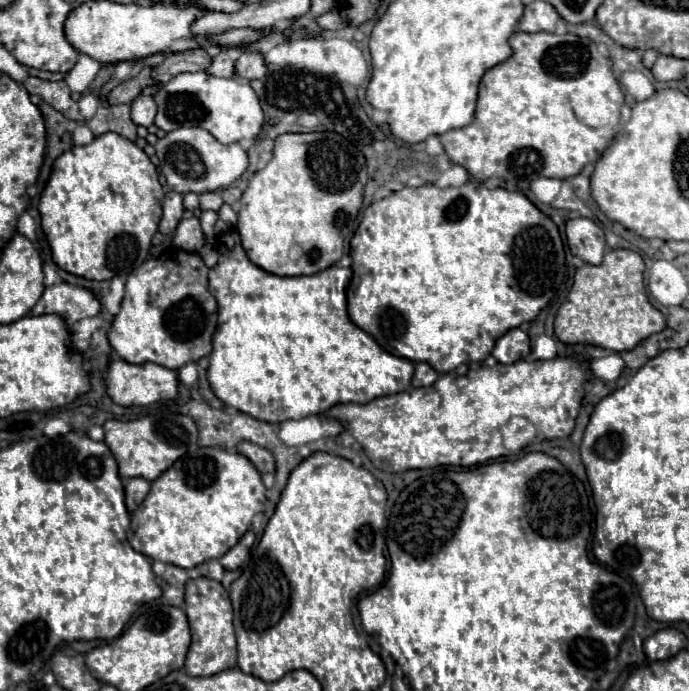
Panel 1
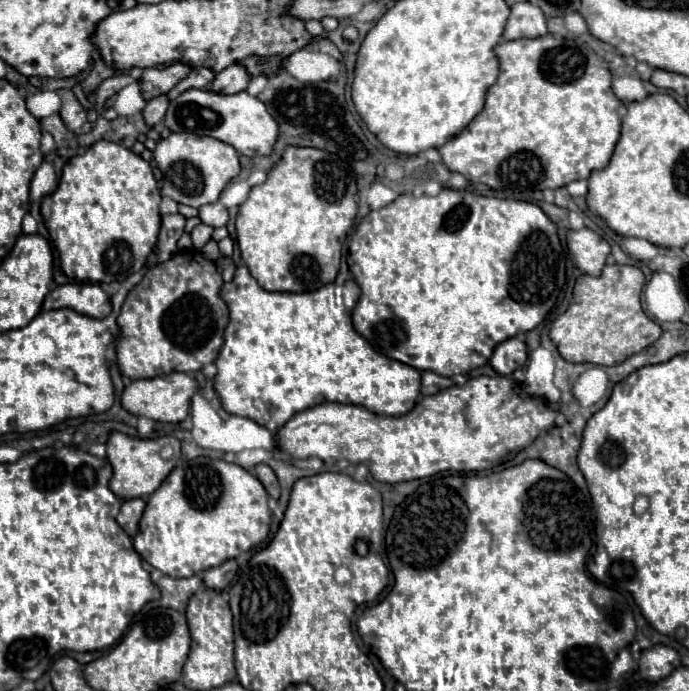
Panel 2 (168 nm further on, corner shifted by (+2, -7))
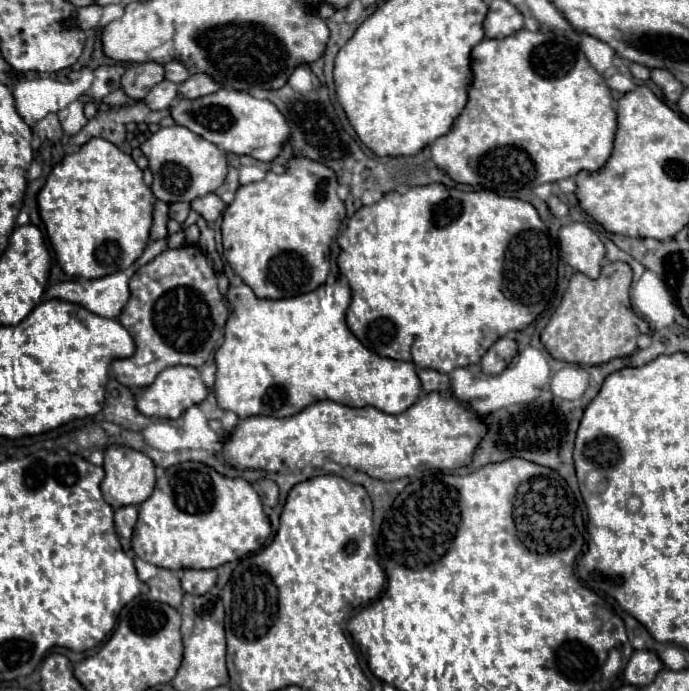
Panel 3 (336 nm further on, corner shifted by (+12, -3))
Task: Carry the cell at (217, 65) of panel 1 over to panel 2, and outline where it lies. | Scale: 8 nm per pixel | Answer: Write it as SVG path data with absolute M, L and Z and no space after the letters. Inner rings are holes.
M192 68L192 72L182 82L178 82L178 86L174 86L174 90L170 90L166 96L170 100L174 100L178 94L182 94L188 88L206 88L212 80L214 80L214 70L210 70L210 68Z

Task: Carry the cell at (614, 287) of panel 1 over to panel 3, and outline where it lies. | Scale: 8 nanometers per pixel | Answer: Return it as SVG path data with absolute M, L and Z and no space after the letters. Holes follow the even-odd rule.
M606 262L602 266L600 278L596 280L576 272L570 278L560 306L554 310L540 336L540 342L552 354L552 358L570 364L596 366L618 356L632 356L638 348L638 336L648 334L650 328L640 316L634 314L630 306L630 284L632 268L626 262Z

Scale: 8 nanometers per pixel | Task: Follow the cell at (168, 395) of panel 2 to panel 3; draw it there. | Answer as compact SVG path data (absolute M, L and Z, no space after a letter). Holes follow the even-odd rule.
M172 366L172 368L162 370L152 386L140 390L136 396L136 402L138 402L138 410L146 416L176 420L184 410L200 404L206 396L208 396L208 388L200 378L198 368L194 368L194 366Z

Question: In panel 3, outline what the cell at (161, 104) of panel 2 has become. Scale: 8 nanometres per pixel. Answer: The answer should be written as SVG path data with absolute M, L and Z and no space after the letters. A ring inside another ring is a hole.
M162 80L160 84L156 84L148 92L148 96L144 98L144 102L152 110L164 110L164 108L168 108L176 100L176 96L178 96L178 84Z

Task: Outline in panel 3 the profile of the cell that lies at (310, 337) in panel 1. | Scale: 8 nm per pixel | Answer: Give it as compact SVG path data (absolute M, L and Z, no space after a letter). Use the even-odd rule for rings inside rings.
M342 276L332 285L324 284L314 292L282 300L260 300L246 284L230 288L226 296L230 318L226 322L224 342L216 350L218 372L214 392L218 406L222 410L234 412L238 418L248 418L256 414L288 418L318 400L332 400L352 408L374 406L386 414L400 414L408 410L422 392L416 366L412 362L382 358L362 346L360 340L348 330L348 300L350 286Z

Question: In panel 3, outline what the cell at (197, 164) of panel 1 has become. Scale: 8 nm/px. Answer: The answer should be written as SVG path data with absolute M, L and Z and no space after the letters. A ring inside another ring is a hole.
M178 124L160 128L140 148L146 154L150 162L150 170L154 174L152 192L158 200L166 204L192 202L194 198L216 192L216 188L224 182L226 172L228 172L224 150L216 148L212 142L204 140L202 136Z

